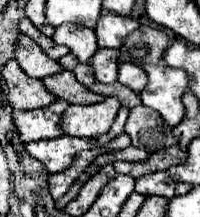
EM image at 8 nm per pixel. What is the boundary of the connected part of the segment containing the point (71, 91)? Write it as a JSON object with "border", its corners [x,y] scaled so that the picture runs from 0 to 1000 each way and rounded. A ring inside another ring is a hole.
{"border":[[[305,327],[255,355],[225,355],[215,382],[255,429],[275,429],[295,456],[325,456],[345,475],[455,484],[455,475],[505,475],[525,456],[515,438],[485,438],[425,392],[385,382],[385,355],[365,355],[355,327]]]}

